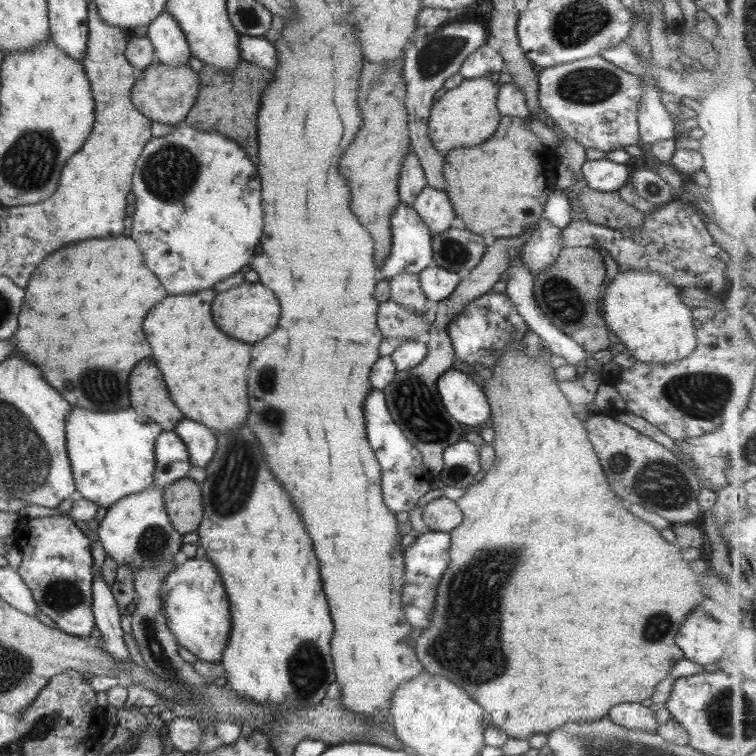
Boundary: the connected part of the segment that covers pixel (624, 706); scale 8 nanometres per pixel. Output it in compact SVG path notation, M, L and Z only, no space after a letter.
M632 701L631 703L614 704L608 710L608 717L613 724L626 730L637 730L647 733L654 733L658 726L654 713L641 703Z

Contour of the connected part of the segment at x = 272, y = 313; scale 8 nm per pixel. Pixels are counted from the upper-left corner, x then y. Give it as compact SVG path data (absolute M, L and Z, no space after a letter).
M259 282L239 284L237 288L216 294L211 300L210 314L220 332L235 340L243 340L245 344L255 344L275 330L275 324L279 320L279 302L275 300L273 292L263 288Z

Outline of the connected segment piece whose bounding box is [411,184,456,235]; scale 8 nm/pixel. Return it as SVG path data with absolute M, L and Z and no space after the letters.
M427 184L415 197L411 207L432 235L445 232L456 217L448 196Z

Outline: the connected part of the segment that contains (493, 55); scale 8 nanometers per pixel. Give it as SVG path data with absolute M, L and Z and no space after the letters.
M483 44L464 58L457 73L465 80L486 78L493 72L501 71L503 64L498 52Z

